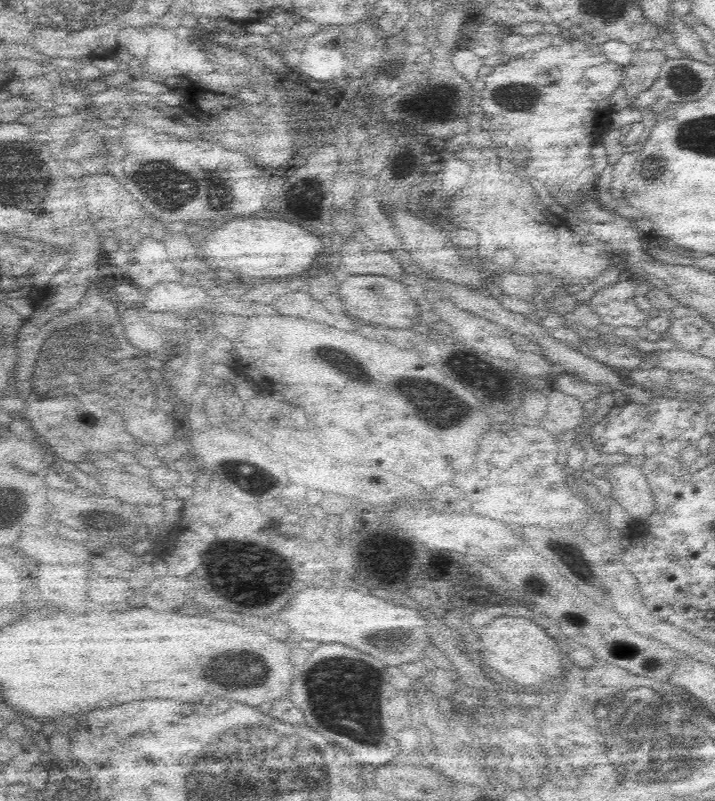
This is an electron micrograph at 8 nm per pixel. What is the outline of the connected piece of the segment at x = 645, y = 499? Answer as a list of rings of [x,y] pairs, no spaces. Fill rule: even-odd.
[[[628,461],[609,468],[608,478],[616,502],[634,518],[644,520],[652,512],[652,493],[641,467]]]

